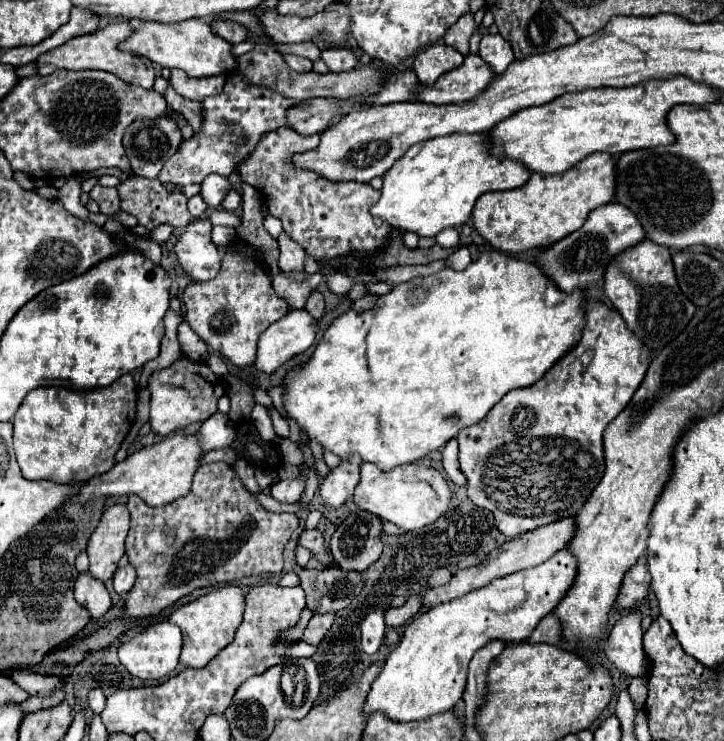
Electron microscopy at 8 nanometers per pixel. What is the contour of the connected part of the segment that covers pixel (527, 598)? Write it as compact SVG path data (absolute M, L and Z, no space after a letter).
M559 551L557 555L549 557L545 563L529 569L515 571L505 577L493 579L489 585L475 589L459 599L441 603L419 617L415 617L407 627L401 641L393 647L389 657L383 661L379 675L371 683L371 689L367 693L363 713L383 713L385 717L393 719L395 723L409 723L409 721L425 721L433 715L445 713L455 707L455 703L461 699L467 683L467 667L473 657L473 653L489 643L491 639L503 639L503 641L521 641L531 635L531 631L537 627L541 617L549 615L555 605L561 601L561 597L571 587L577 573L577 563L571 553Z

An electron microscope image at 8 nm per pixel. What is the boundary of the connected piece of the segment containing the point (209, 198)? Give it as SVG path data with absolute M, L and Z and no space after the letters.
M213 173L213 175L209 175L209 177L203 179L199 195L205 199L207 207L217 209L217 207L221 207L223 199L227 197L229 191L231 191L231 181L227 177L223 177L223 175Z

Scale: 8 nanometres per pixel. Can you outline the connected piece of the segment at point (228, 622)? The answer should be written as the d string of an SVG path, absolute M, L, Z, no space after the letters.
M225 585L217 587L207 595L201 595L199 599L183 605L177 609L169 621L177 625L183 633L183 649L179 663L183 667L205 667L229 641L233 641L233 635L243 619L245 611L245 593L237 585Z

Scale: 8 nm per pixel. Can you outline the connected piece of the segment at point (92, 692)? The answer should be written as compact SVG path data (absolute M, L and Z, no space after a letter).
M89 689L87 704L93 713L101 713L101 709L105 707L105 695L103 695L103 691L101 689Z

